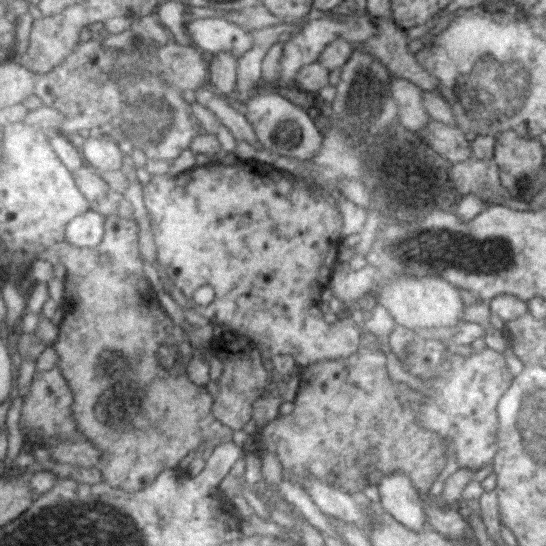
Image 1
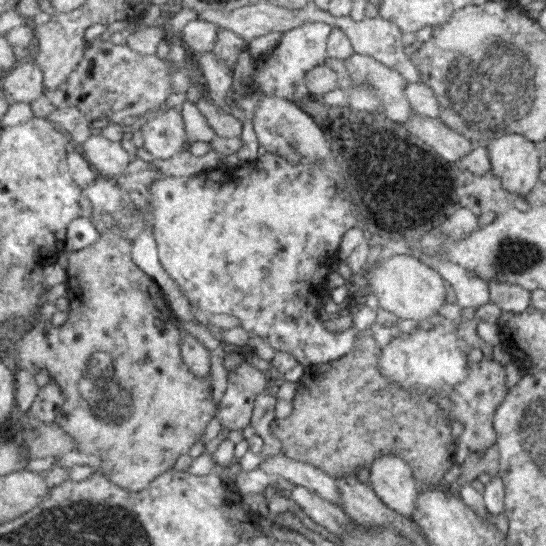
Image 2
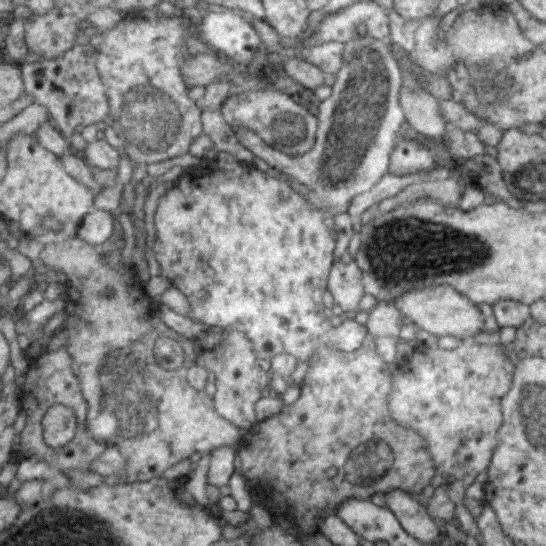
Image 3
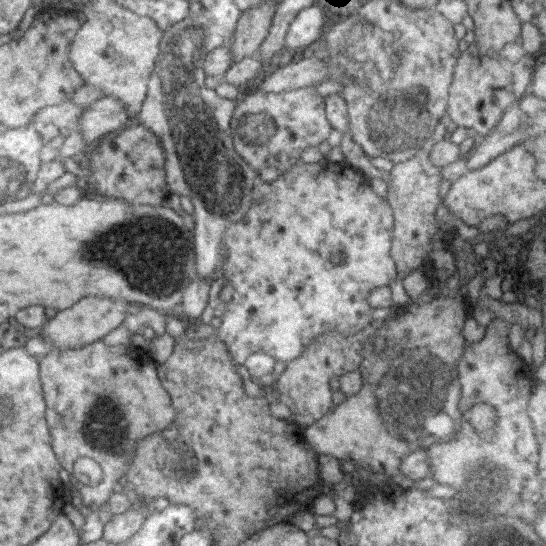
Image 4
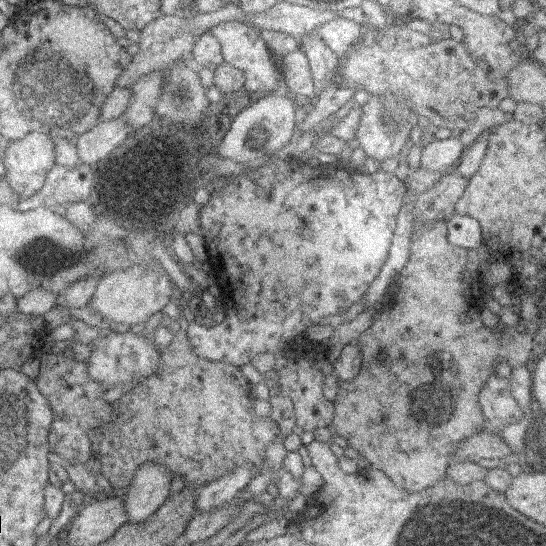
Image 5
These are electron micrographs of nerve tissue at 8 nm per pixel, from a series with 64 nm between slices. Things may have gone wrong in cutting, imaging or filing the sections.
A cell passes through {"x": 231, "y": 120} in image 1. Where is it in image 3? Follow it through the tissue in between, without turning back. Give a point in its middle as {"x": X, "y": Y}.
{"x": 359, "y": 127}

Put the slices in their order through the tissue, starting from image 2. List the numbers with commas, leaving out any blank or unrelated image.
2, 5, 1, 3, 4

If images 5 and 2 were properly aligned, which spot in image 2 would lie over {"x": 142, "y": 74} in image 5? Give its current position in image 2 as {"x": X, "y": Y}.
{"x": 403, "y": 74}

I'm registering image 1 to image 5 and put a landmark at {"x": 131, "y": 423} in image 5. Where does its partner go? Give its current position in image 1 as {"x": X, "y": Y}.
{"x": 414, "y": 423}

